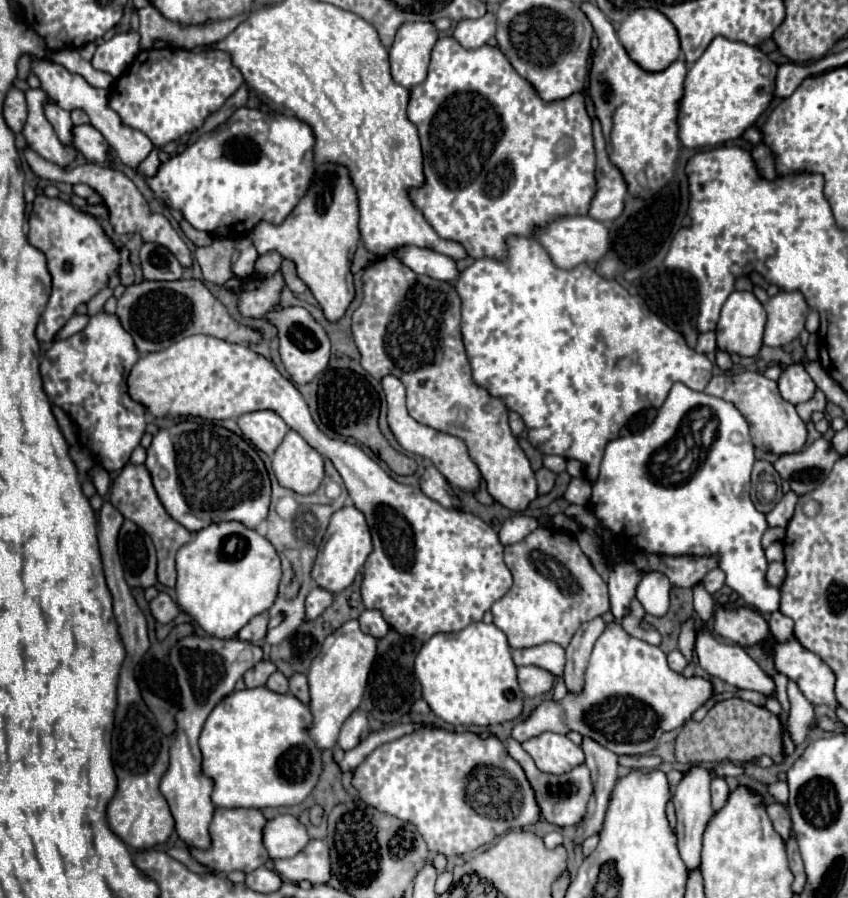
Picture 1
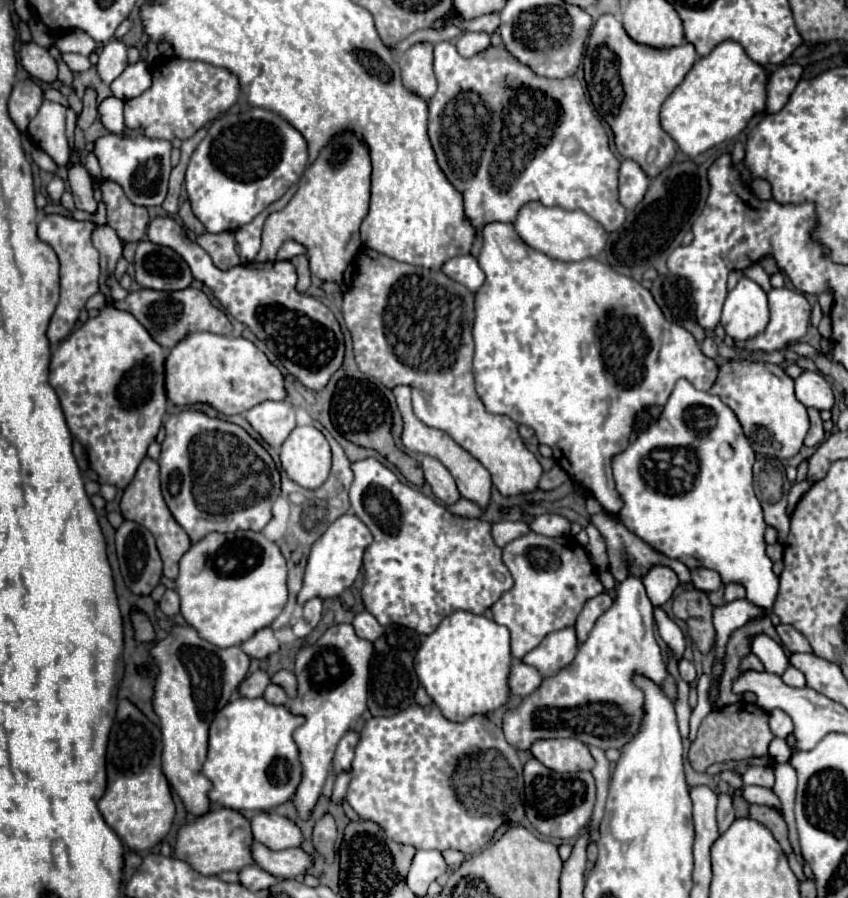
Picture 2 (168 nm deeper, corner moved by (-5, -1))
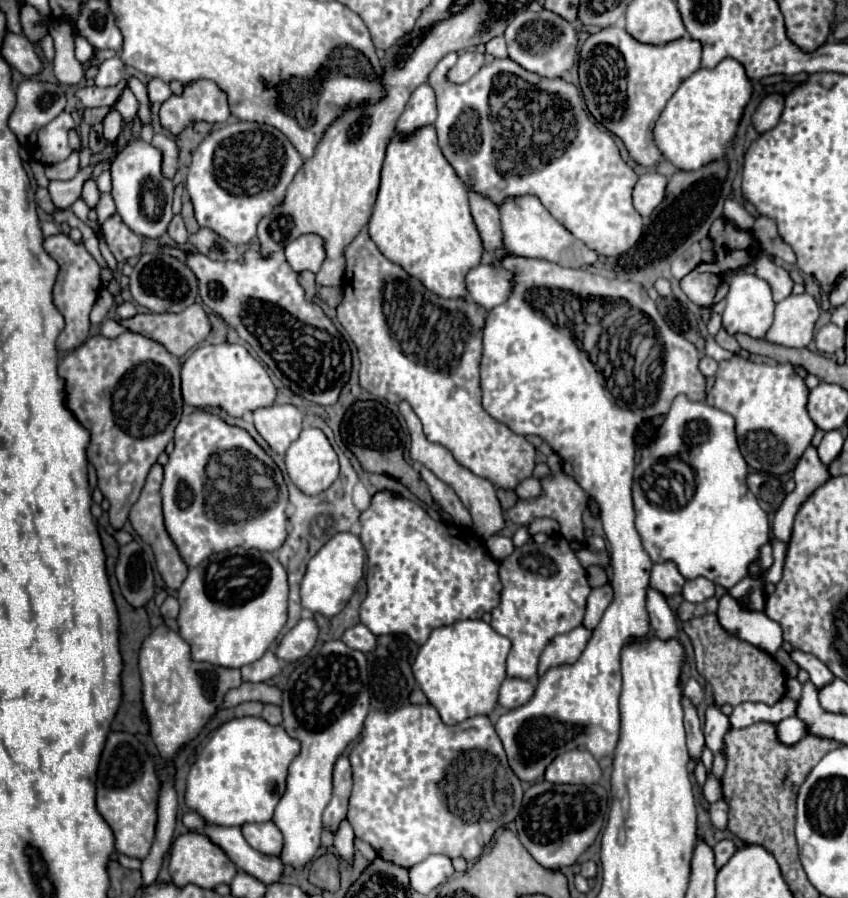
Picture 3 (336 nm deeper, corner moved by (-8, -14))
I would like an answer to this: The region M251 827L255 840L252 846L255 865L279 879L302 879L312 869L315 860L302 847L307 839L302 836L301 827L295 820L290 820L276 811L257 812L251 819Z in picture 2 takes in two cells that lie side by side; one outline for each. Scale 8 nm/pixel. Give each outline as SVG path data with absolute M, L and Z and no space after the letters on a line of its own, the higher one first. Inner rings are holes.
M276 811L257 812L251 819L251 827L255 842L262 843L268 850L302 847L307 841L295 820Z
M254 842L252 852L255 865L279 879L302 879L315 861L303 847L272 851L262 843Z

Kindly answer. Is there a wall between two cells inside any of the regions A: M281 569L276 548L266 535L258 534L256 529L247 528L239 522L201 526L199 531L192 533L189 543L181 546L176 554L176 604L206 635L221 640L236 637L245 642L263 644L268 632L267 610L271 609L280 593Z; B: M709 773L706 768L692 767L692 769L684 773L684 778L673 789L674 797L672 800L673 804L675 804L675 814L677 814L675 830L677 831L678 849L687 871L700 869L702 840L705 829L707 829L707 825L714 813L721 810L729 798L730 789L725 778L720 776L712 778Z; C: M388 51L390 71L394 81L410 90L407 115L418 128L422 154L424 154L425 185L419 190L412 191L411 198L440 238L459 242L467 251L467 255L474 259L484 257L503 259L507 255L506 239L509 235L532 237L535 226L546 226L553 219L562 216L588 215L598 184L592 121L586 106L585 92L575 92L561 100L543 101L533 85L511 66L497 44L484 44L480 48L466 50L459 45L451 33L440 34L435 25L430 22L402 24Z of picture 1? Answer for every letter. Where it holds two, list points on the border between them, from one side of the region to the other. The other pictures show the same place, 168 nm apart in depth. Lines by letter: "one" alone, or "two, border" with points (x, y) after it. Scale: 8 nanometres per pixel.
A: two, border (266, 614), (264, 612), (255, 615), (236, 634), (236, 637)
B: two, border (712, 778), (709, 790), (711, 794), (711, 807), (714, 812)
C: two, border (441, 34), (430, 51), (425, 79), (410, 90)

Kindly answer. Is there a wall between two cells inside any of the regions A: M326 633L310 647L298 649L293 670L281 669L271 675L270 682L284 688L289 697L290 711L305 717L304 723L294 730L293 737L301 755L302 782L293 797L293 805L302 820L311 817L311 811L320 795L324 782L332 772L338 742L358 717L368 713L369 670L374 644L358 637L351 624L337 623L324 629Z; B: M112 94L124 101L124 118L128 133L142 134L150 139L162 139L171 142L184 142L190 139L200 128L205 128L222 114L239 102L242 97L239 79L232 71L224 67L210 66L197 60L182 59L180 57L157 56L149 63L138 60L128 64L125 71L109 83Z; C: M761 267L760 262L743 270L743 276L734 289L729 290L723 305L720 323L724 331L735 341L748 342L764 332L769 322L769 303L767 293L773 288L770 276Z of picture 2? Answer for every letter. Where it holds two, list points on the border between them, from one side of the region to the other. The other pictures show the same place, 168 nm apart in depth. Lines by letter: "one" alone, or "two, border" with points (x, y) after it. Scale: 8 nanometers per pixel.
A: two, border (293, 670), (297, 681), (297, 692), (289, 700)
B: two, border (150, 63), (149, 86), (140, 94), (127, 98), (124, 101)
C: two, border (743, 276), (751, 278), (766, 294)

